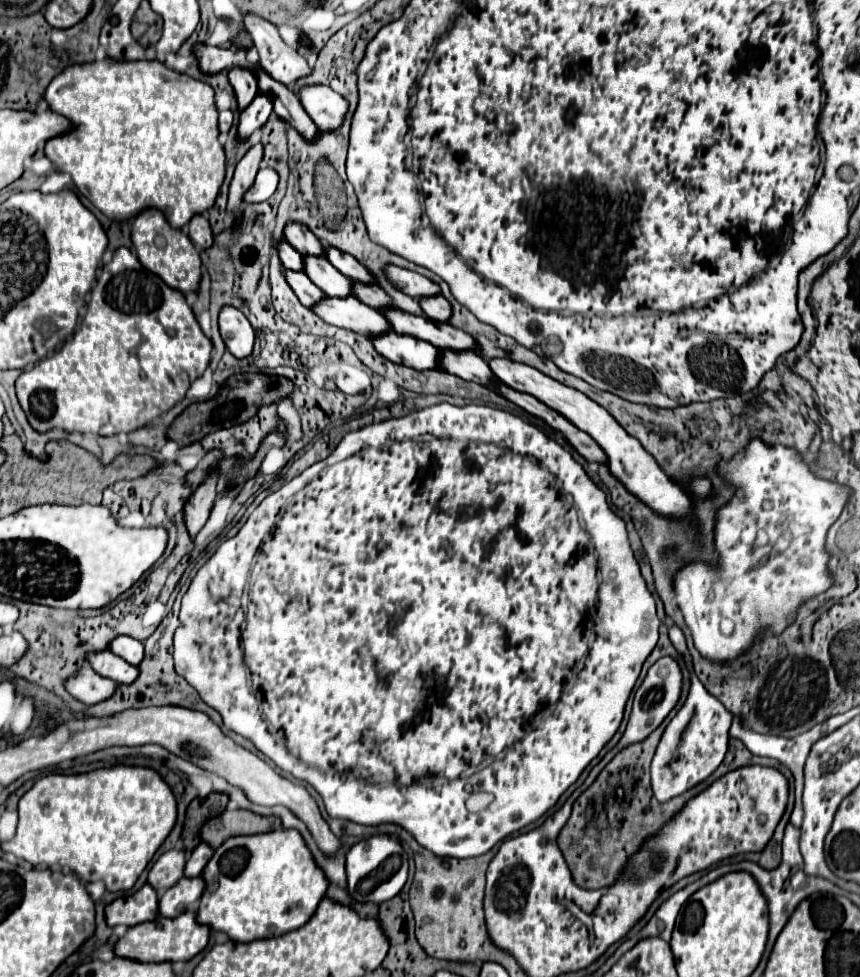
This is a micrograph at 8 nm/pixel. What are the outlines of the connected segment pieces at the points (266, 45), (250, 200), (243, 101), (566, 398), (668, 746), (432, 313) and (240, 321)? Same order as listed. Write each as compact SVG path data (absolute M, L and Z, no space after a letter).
M248 14L244 18L244 26L250 32L252 42L260 54L262 68L266 68L266 72L270 72L274 80L280 80L282 84L290 86L298 78L310 74L310 66L306 58L298 50L284 44L278 26L254 14Z
M264 168L258 172L254 184L250 186L250 190L244 194L242 202L244 204L256 204L256 202L264 202L268 200L274 192L276 192L276 186L278 186L278 174L270 168Z
M232 68L228 72L228 76L230 76L230 84L234 88L234 94L236 94L238 108L244 110L246 104L250 104L256 98L258 84L256 84L254 76L250 76L250 72L246 72L244 68Z
M492 358L492 360L488 360L488 366L492 368L492 372L496 374L496 378L500 382L504 382L506 386L510 386L518 392L526 392L526 394L538 398L548 408L562 414L576 428L590 434L598 442L598 446L606 452L608 466L610 466L612 474L618 476L622 480L622 484L626 484L626 488L634 496L638 496L644 504L648 504L654 512L658 512L662 516L672 516L672 518L690 514L690 498L674 482L670 482L670 478L658 468L656 460L642 448L642 444L638 444L638 440L634 440L634 436L630 436L600 404L590 400L586 394L582 394L574 388L568 388L522 362L512 362L506 358Z
M670 626L670 642L674 644L676 652L684 658L684 664L690 672L690 692L688 692L684 706L666 726L660 738L660 744L656 748L656 754L654 754L652 768L650 768L652 770L652 790L660 802L666 802L690 790L692 786L706 780L720 766L720 762L724 760L726 748L728 748L728 730L732 724L730 712L726 712L726 708L722 708L722 704L718 704L714 696L710 696L706 688L702 686L702 682L698 680L692 668L692 656L684 642L684 634L678 626Z
M436 294L436 296L426 296L420 302L420 308L422 312L432 318L432 320L438 320L438 322L446 322L450 318L450 304L444 300L442 294Z
M224 306L220 310L220 334L228 350L236 358L246 358L254 346L254 328L248 318L234 306Z

